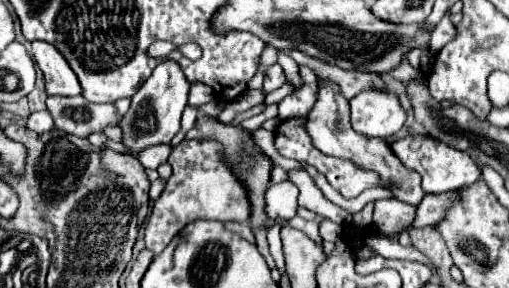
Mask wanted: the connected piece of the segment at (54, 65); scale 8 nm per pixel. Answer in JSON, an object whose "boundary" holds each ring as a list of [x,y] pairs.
{"boundary":[[[34,41],[32,57],[44,73],[46,95],[74,97],[82,93],[82,87],[74,77],[74,71],[66,63],[66,59],[58,53],[56,47],[50,47],[50,43],[44,43],[44,41]]]}

